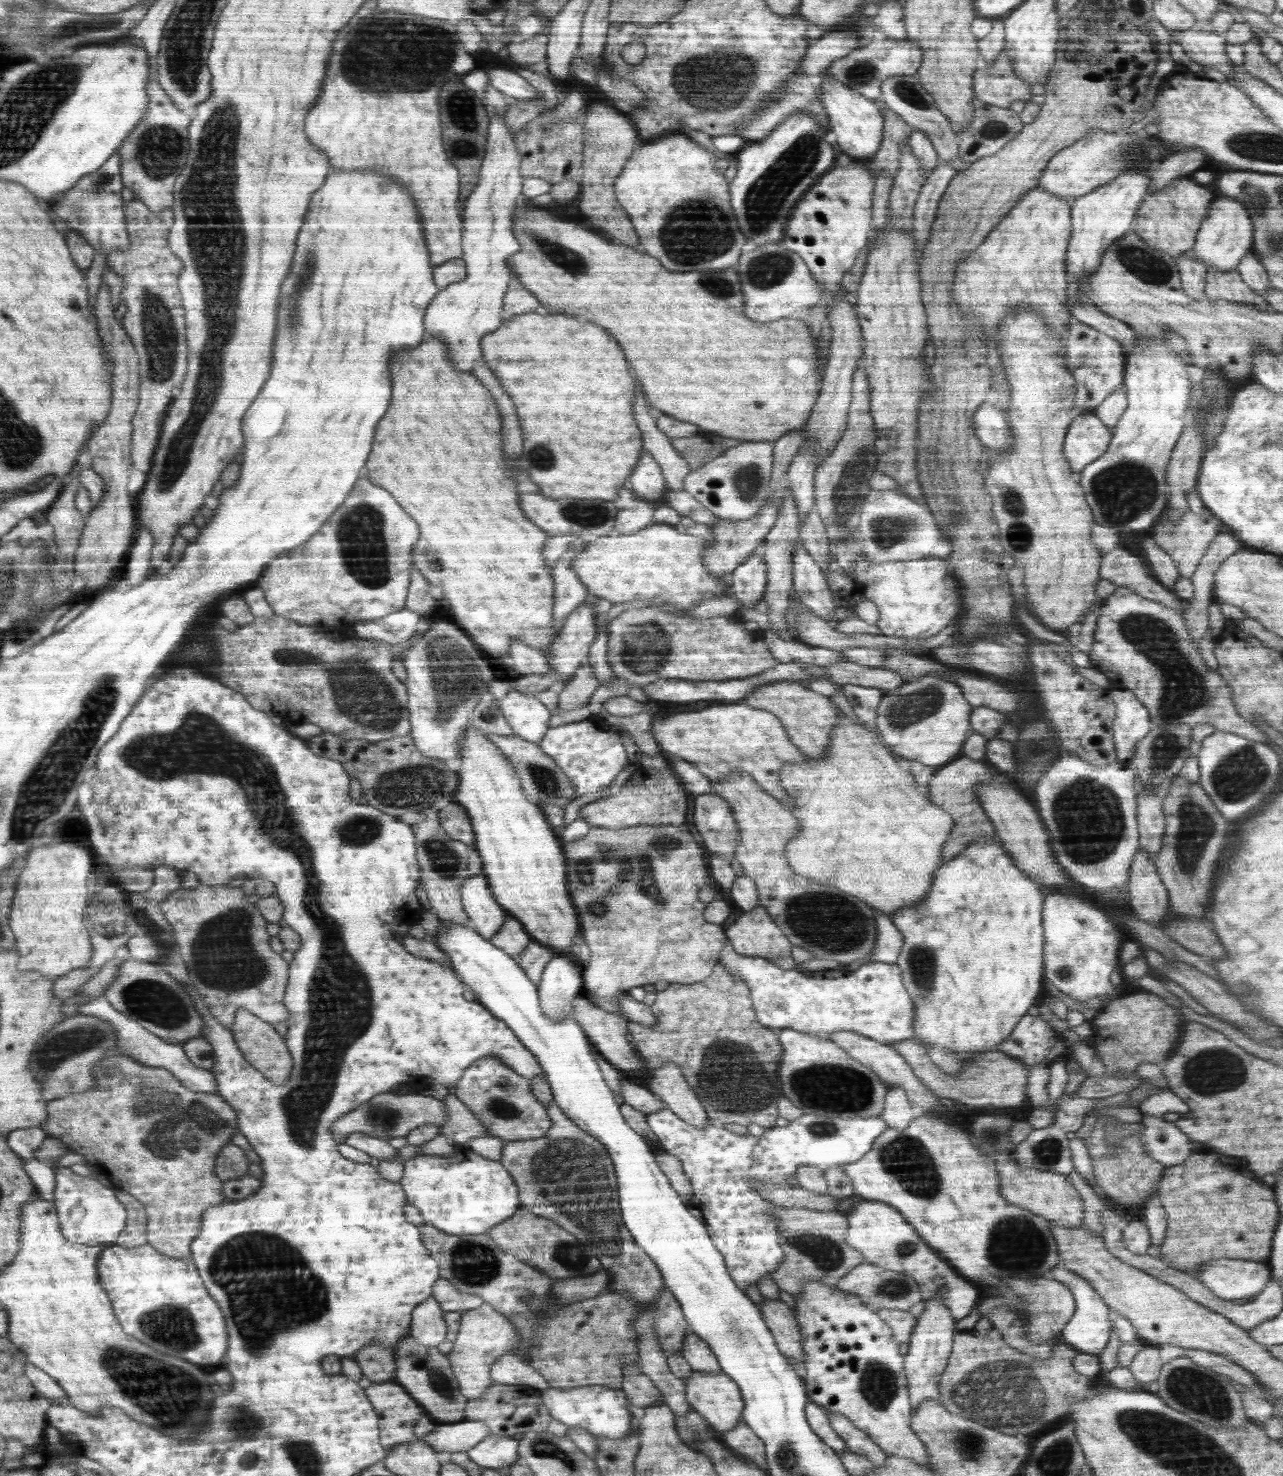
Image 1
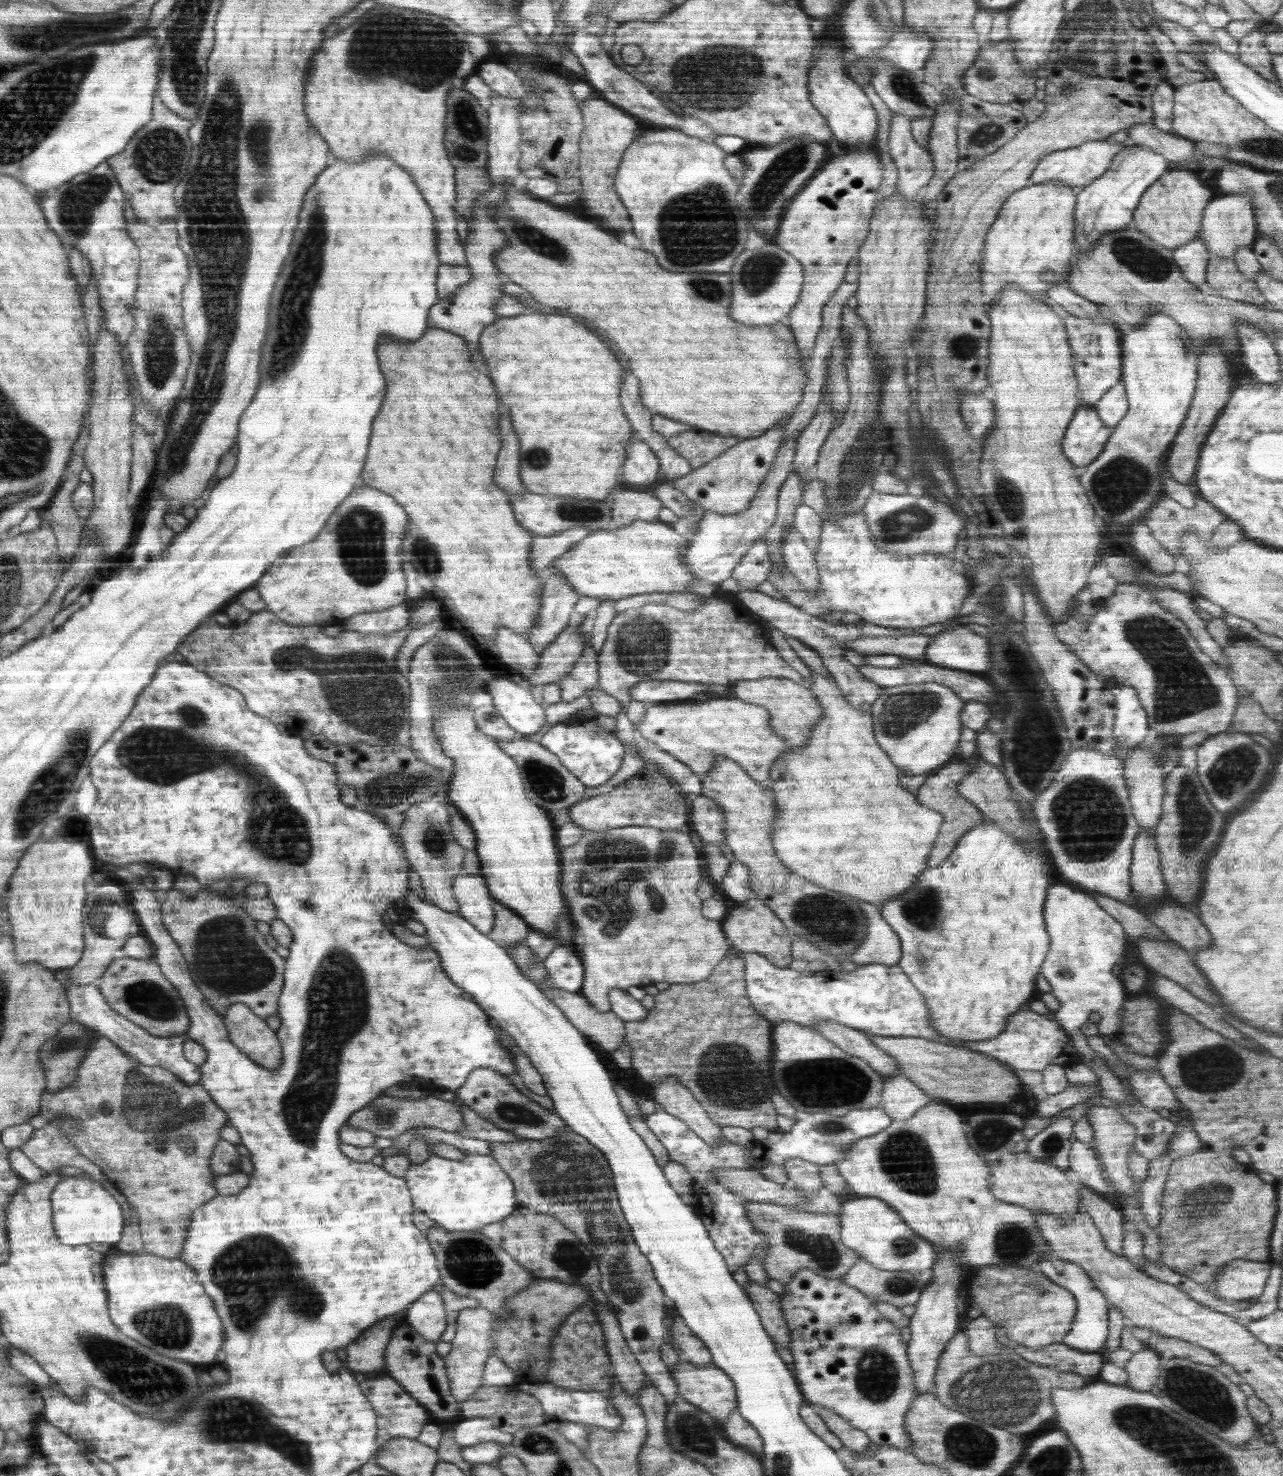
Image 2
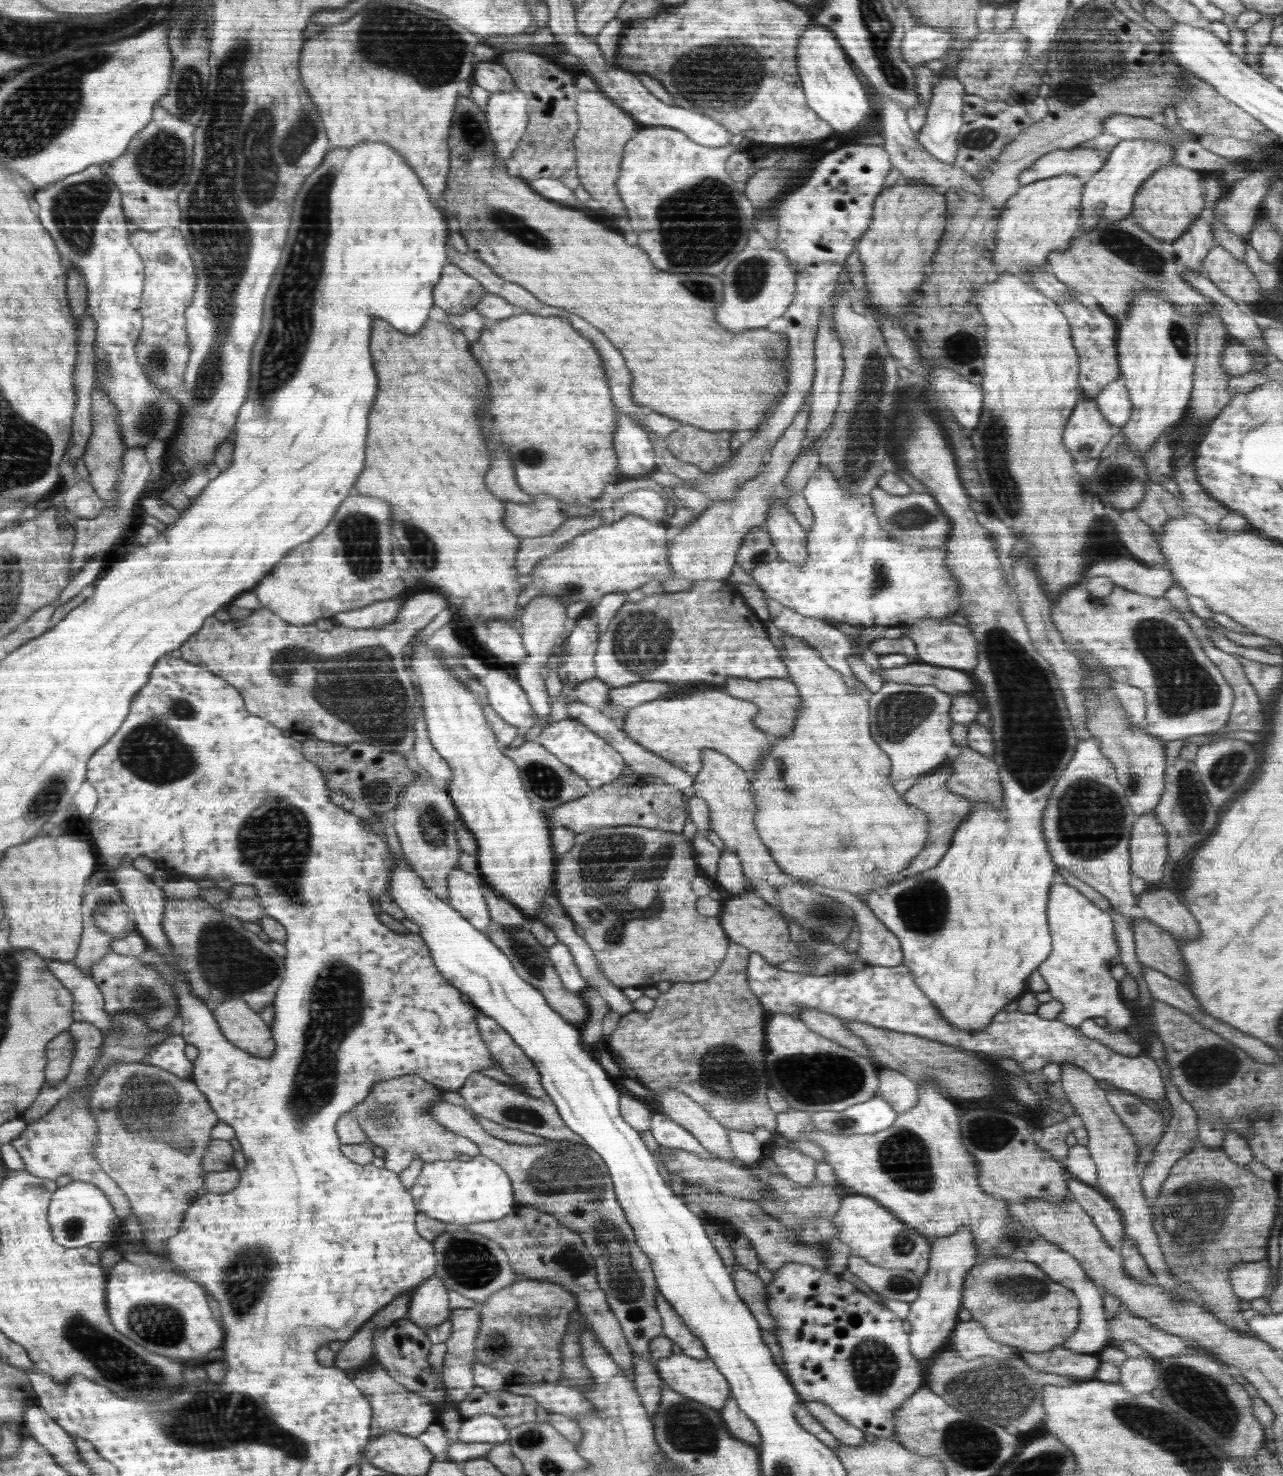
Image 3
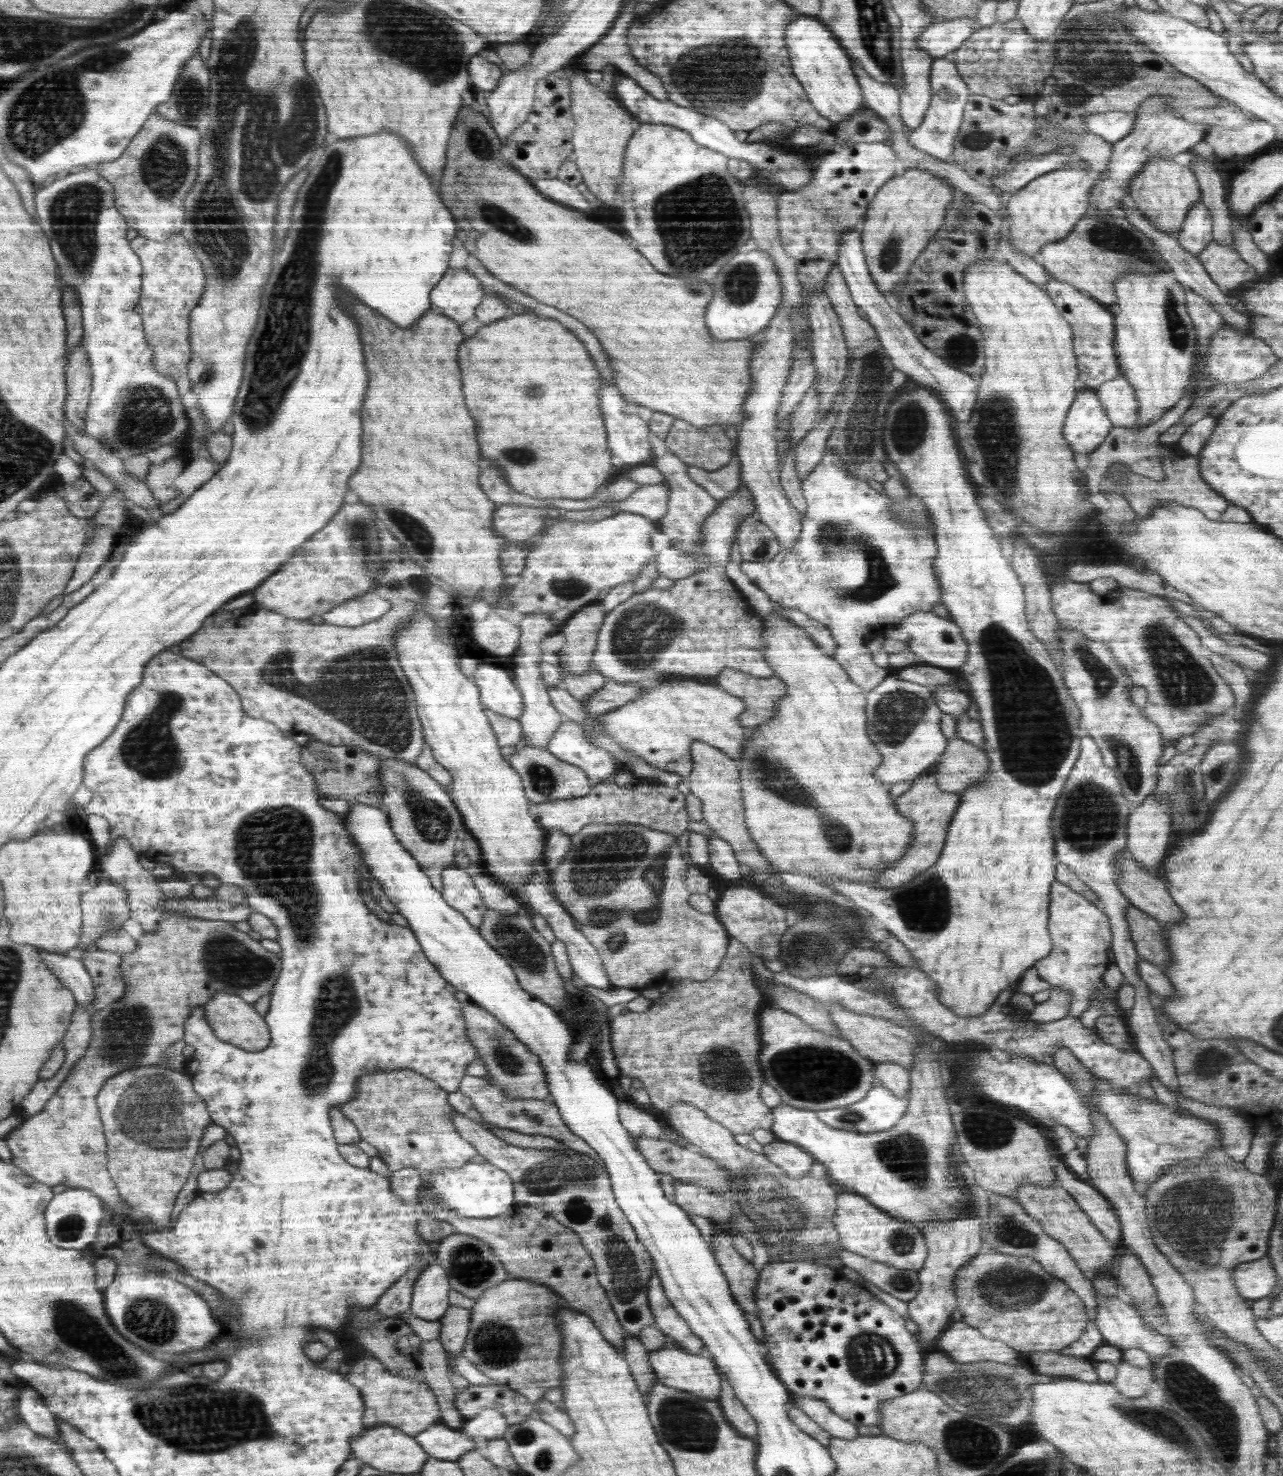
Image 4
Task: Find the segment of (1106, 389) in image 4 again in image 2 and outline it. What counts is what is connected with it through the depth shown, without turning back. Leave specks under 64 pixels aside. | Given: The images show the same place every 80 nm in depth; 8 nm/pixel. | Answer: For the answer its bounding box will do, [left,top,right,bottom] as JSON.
[1094,380,1129,427]

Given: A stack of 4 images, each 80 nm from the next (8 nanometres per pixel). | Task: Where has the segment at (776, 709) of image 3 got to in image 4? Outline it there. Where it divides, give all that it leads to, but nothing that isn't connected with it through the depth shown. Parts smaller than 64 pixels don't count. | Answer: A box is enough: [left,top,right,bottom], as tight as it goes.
[715,668,786,729]

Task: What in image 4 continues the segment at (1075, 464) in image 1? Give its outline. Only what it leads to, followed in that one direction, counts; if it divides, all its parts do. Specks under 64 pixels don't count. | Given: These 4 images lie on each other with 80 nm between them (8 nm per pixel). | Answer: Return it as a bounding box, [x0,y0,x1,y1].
[1063,386,1112,454]

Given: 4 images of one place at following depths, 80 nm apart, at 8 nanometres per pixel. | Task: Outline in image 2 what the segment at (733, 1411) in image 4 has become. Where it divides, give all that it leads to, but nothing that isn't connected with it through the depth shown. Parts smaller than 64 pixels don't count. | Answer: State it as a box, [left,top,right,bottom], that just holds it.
[723,1410,764,1455]

